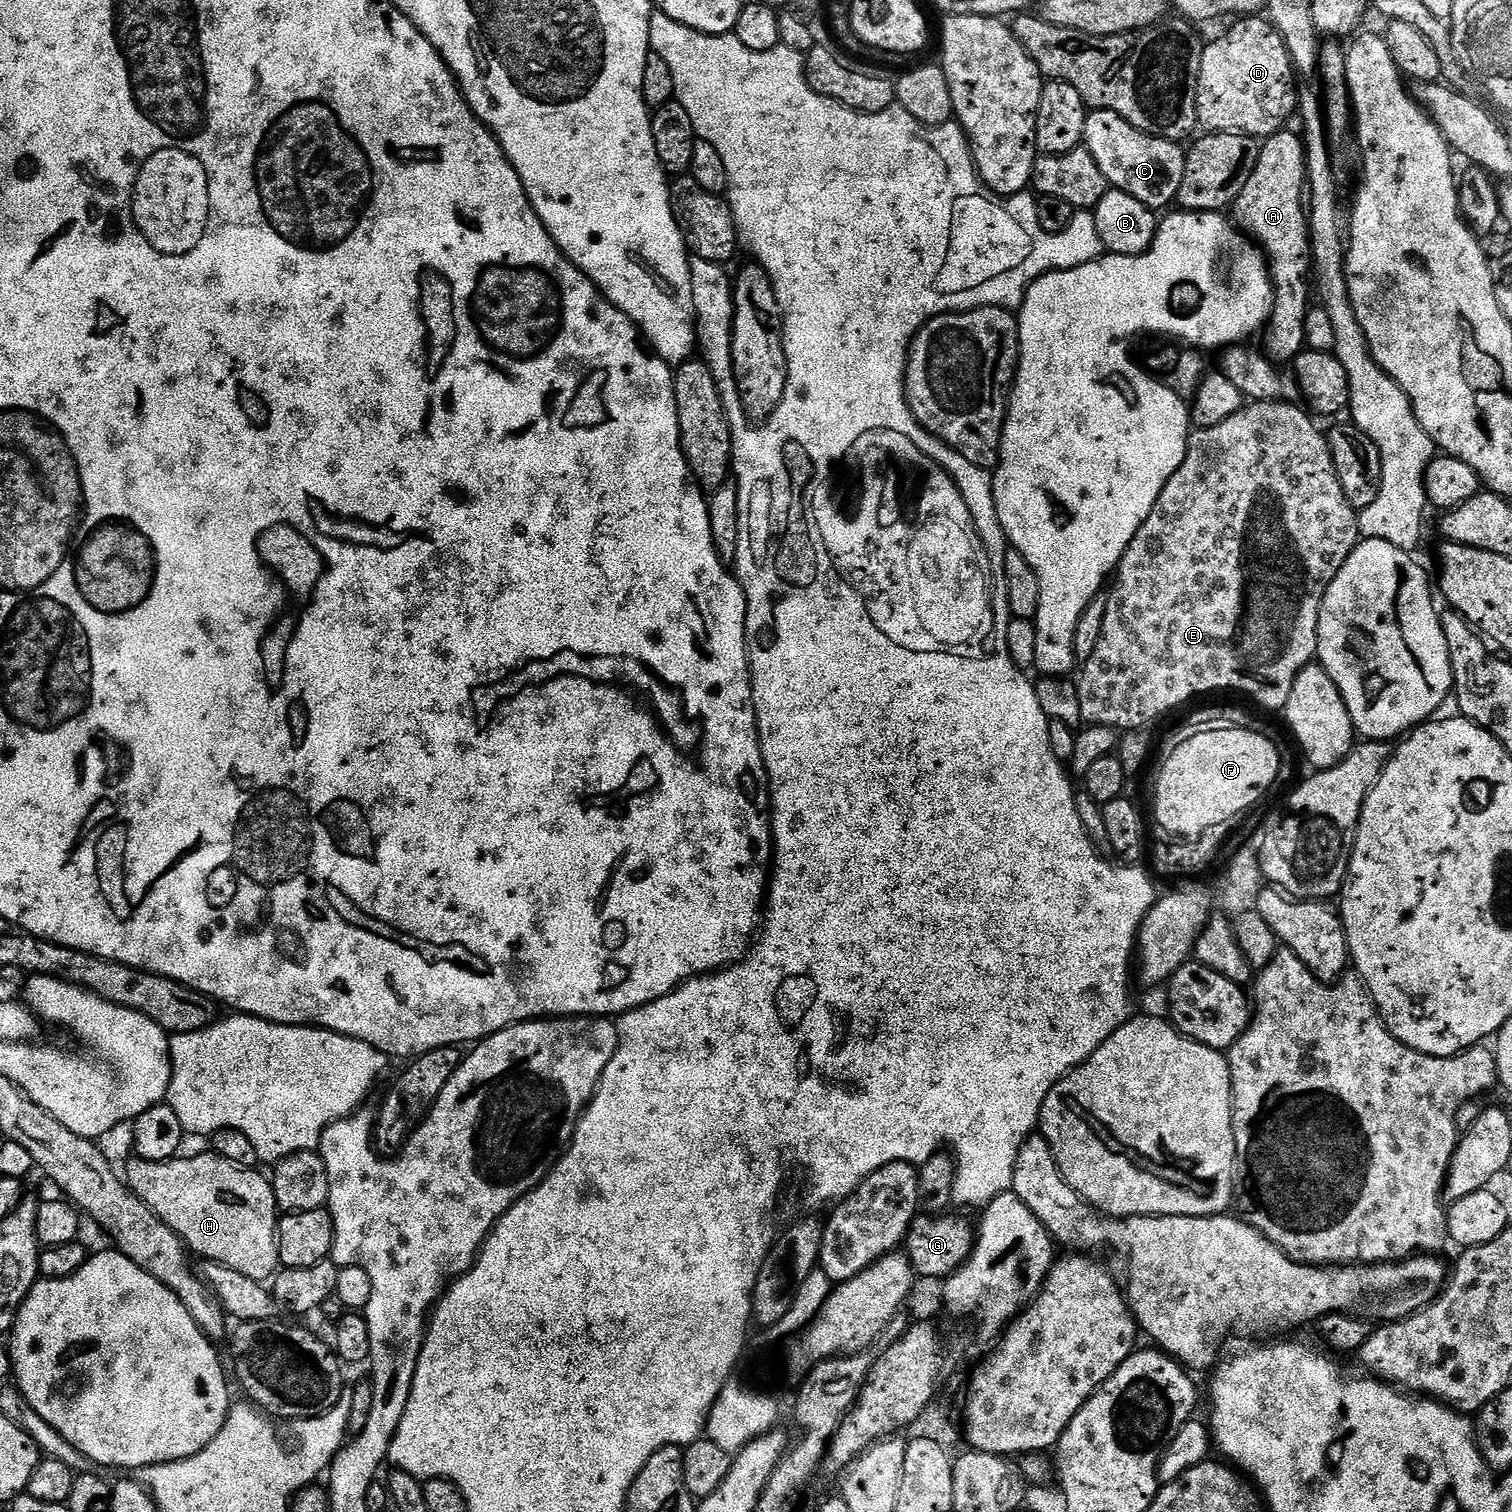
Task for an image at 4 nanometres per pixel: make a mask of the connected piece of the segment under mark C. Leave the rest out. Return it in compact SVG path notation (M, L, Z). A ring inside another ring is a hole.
M1097 108L1089 111L1086 118L1083 147L1088 148L1090 154L1094 154L1098 170L1102 170L1112 188L1130 194L1130 198L1138 198L1138 202L1153 210L1161 210L1160 208L1175 201L1178 186L1182 186L1186 155L1185 149L1177 141L1146 134L1130 126L1126 118L1110 110Z

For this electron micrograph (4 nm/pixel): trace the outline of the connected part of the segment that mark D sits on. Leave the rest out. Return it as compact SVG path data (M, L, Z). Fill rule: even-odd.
M1253 14L1240 18L1232 28L1222 34L1222 38L1204 44L1202 62L1198 70L1198 90L1196 91L1196 119L1201 129L1209 133L1237 132L1243 136L1267 138L1281 131L1288 119L1293 119L1298 108L1298 87L1292 81L1294 65L1282 34L1271 20Z

